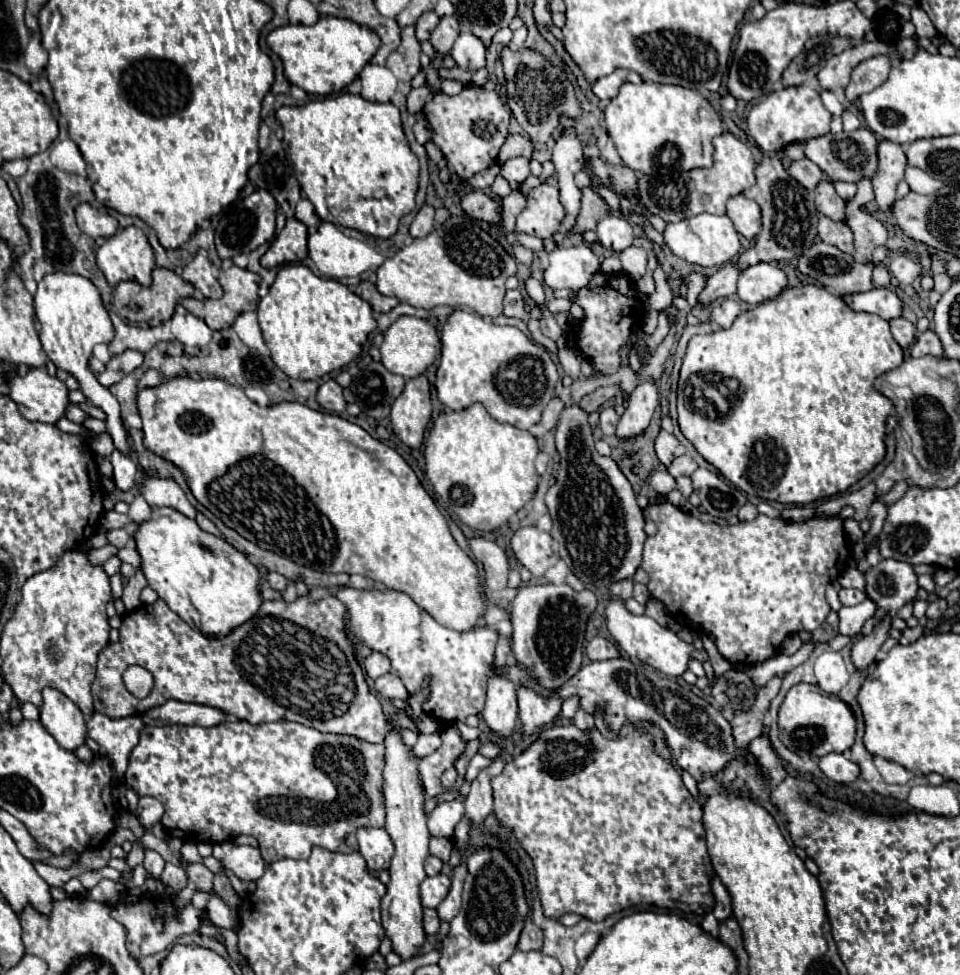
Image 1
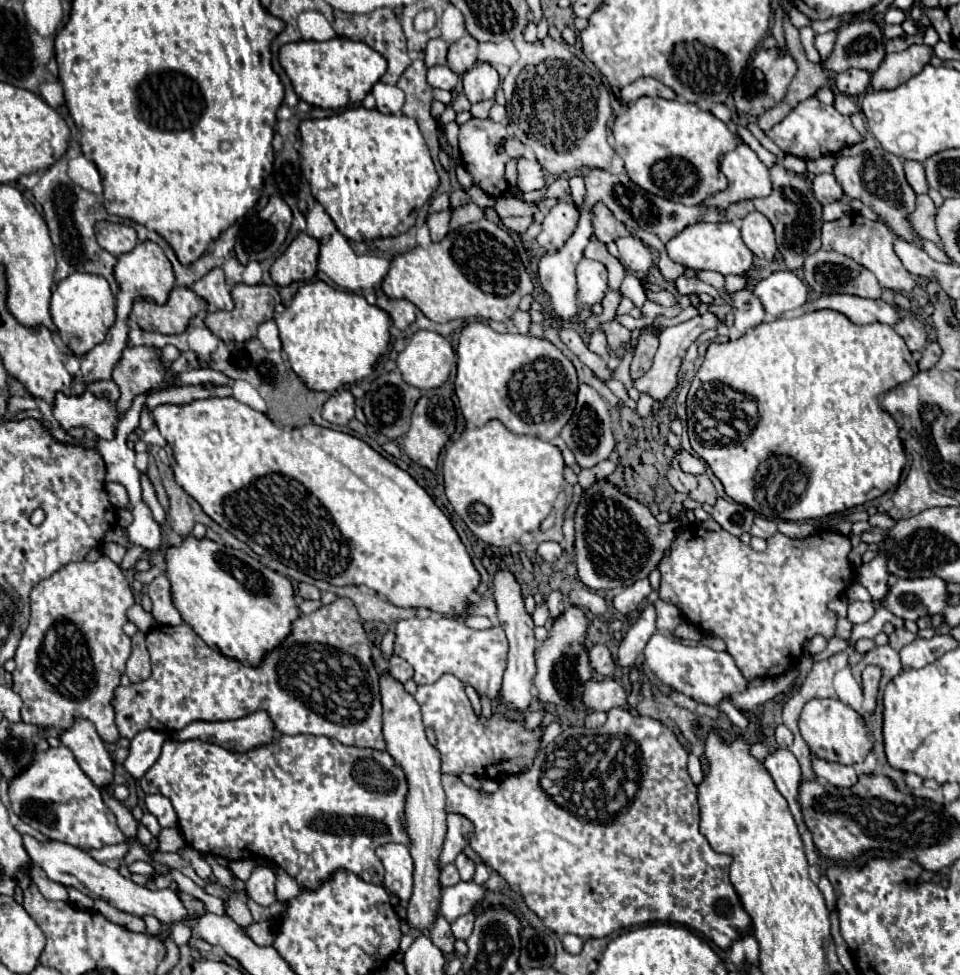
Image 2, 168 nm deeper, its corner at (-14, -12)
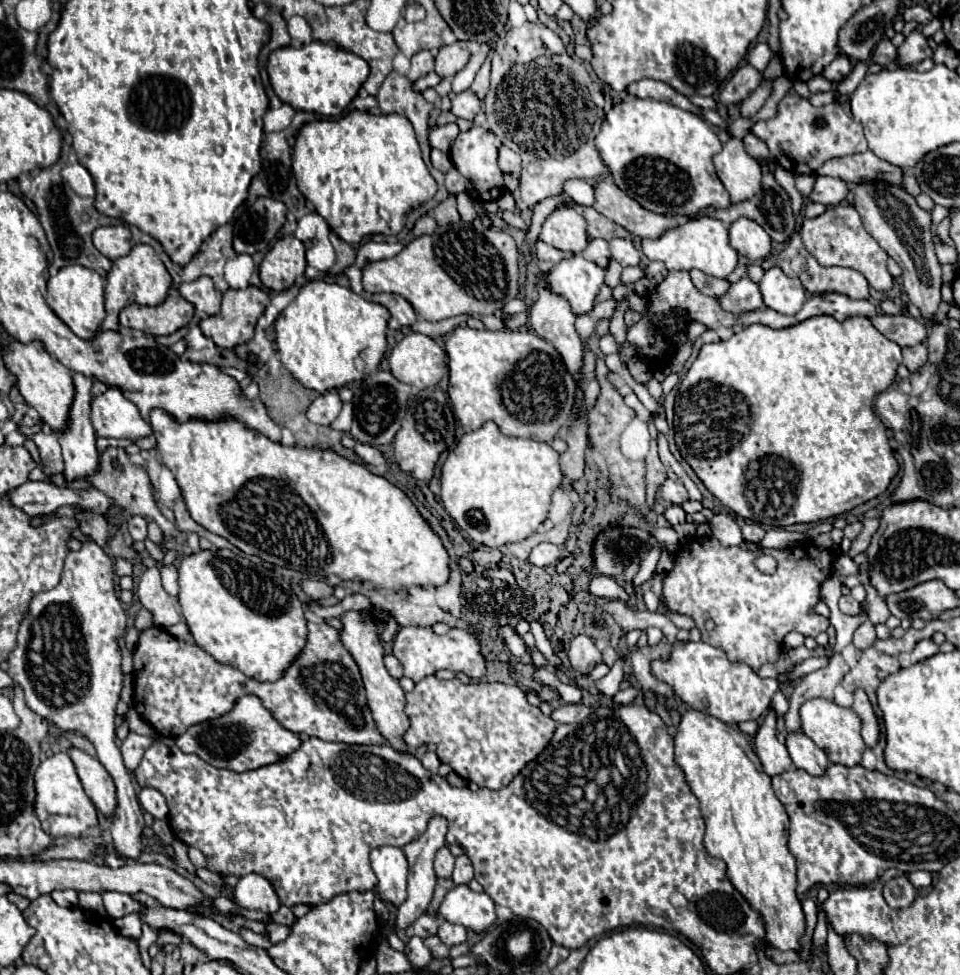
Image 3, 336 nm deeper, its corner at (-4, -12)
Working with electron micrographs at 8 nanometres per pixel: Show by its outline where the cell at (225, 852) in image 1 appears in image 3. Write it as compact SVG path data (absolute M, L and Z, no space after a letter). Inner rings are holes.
M248 874L240 878L240 882L234 888L234 900L244 908L262 910L266 914L274 914L280 906L274 888L260 874Z

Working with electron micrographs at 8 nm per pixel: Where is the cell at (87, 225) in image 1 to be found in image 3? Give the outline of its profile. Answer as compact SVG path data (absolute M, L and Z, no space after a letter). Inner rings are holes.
M125 224L98 228L98 230L94 230L92 238L94 238L94 246L110 260L122 258L132 250L132 246L130 246L132 234Z

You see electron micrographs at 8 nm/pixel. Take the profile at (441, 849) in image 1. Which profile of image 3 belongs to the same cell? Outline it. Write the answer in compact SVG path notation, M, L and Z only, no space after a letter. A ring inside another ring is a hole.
M466 854L458 856L456 866L454 866L454 874L452 874L454 884L468 884L472 878L474 878L474 868L472 868L470 858Z

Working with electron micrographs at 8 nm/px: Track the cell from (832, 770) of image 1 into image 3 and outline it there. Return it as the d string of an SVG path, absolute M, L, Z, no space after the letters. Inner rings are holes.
M790 732L786 736L786 748L796 768L802 768L810 774L826 772L826 766L828 766L826 754L804 732Z

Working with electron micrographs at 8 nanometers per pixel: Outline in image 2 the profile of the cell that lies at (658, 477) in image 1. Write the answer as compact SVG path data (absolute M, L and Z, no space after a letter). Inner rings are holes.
M702 476L699 479L698 489L690 492L688 496L691 499L702 504L707 503L710 505L714 505L716 503L718 495L712 482L708 478Z

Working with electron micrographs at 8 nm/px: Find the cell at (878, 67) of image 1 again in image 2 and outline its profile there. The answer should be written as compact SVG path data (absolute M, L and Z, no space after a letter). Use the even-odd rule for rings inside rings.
M914 44L898 54L886 54L880 68L872 74L870 86L874 90L894 90L896 86L908 82L916 76L932 58L932 48L924 44Z

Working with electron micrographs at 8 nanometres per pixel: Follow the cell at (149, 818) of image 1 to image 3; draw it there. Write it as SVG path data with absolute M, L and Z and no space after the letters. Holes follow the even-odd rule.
M144 786L138 794L138 802L140 806L150 812L154 818L166 818L168 814L168 806L166 806L166 798L152 786Z

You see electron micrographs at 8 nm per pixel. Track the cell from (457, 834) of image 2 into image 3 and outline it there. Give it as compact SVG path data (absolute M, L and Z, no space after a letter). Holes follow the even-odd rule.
M434 816L434 818L428 822L426 832L424 832L418 840L414 840L414 842L410 842L410 844L406 844L406 846L402 848L404 854L406 854L406 858L408 858L408 864L410 864L408 898L406 898L406 902L400 904L400 908L398 908L398 916L396 916L396 926L402 928L402 930L406 930L418 916L422 916L422 914L426 912L428 904L430 904L430 898L432 898L432 894L434 894L434 886L436 886L436 872L434 872L432 862L434 862L434 854L436 854L436 850L442 848L442 846L446 844L446 840L444 840L446 830L448 830L448 822L446 822L446 818L442 818L442 816Z

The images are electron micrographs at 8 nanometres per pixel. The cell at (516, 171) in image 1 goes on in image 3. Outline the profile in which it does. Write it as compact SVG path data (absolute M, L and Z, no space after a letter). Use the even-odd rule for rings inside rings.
M500 146L500 156L498 156L498 166L504 174L512 174L514 178L520 178L520 156L514 154L510 148Z

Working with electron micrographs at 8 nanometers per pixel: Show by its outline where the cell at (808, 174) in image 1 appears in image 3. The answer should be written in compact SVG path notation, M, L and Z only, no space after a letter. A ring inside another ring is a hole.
M816 176L810 200L824 206L836 206L846 200L846 194L848 194L848 184L844 180L832 176Z

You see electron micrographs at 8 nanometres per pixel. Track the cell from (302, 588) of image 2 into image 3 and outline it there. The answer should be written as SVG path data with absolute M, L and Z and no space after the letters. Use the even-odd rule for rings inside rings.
M306 580L302 582L302 588L308 598L328 598L330 594L334 594L334 588L322 580Z

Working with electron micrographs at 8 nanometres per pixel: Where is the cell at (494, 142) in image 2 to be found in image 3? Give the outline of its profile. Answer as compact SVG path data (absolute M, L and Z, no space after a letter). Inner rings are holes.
M474 126L468 132L460 132L452 144L450 156L452 156L456 170L468 180L468 194L474 200L490 202L490 200L498 200L502 196L502 192L504 192L502 172L496 162L498 160L498 146L496 146L496 136L490 130Z

